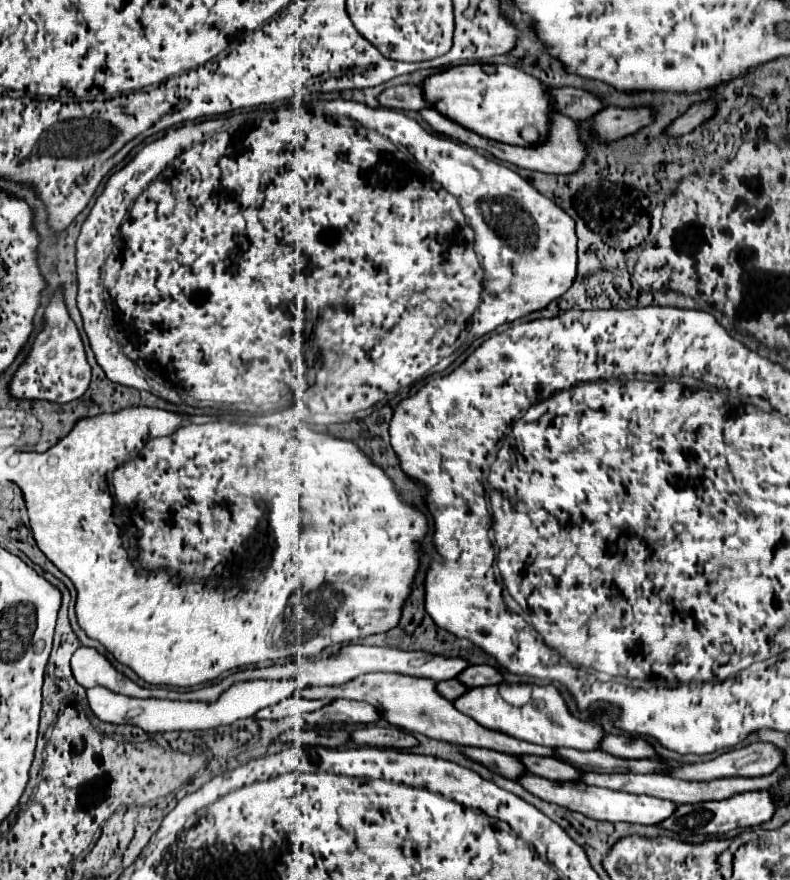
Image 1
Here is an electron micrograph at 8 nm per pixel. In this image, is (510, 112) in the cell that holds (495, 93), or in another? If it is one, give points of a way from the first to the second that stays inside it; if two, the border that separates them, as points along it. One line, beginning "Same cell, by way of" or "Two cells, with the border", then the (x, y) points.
Same cell, by way of (501, 103)

